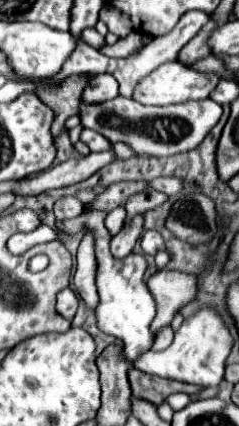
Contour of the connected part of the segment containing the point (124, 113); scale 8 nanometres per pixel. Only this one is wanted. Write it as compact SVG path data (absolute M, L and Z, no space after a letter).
M119 95L99 105L81 105L79 113L83 127L101 133L111 143L127 143L135 155L169 157L197 147L197 143L201 143L205 135L213 129L213 125L219 121L221 105L213 99L201 99L201 103L149 107Z

